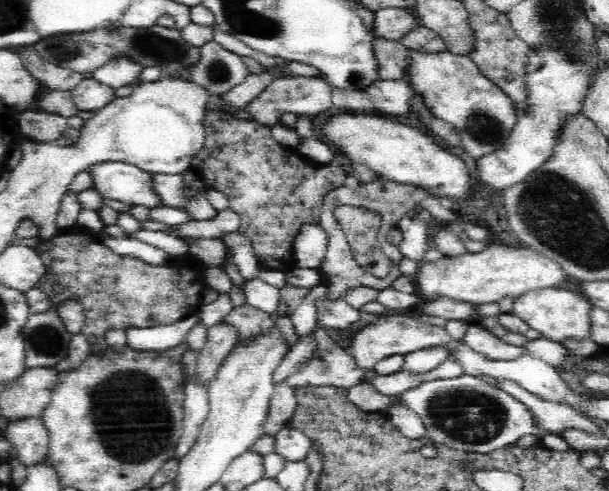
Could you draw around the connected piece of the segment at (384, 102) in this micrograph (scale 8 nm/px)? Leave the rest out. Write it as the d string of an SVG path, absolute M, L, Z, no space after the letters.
M378 79L378 81L372 83L371 86L365 87L364 90L372 98L372 101L376 106L377 114L380 114L378 111L382 111L382 113L392 113L392 115L400 115L400 113L404 115L404 113L408 113L408 111L410 111L410 98L413 96L413 91L406 79Z

